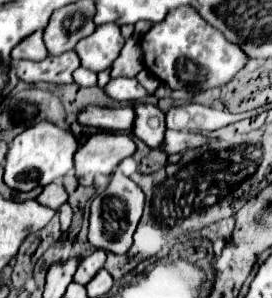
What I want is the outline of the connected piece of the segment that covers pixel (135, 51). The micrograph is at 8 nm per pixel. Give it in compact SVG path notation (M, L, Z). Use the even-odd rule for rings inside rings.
M128 38L120 56L116 58L116 62L112 64L112 76L126 76L126 78L134 78L140 70L142 70L142 50L138 46L136 38Z

